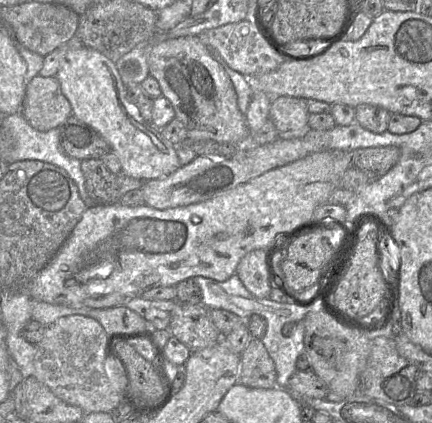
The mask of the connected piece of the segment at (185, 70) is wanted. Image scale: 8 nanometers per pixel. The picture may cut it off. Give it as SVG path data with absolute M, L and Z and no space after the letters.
M198 36L155 41L148 54L148 66L149 75L159 83L162 96L170 101L175 117L183 124L188 138L239 144L240 146L259 146L245 144L249 129L244 114L239 110L233 84L223 67L216 61L209 48L202 43Z

